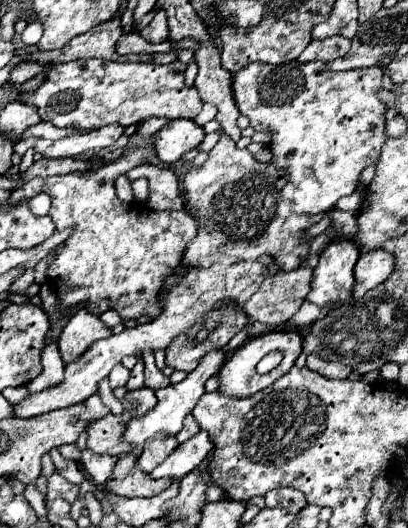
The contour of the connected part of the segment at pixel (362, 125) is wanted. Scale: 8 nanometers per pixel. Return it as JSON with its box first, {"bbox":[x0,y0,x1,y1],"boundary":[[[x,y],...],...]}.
{"bbox":[232,60,390,214],"boundary":[[[298,60],[270,66],[264,62],[252,62],[232,74],[232,92],[240,108],[240,114],[248,116],[250,126],[258,132],[272,132],[272,164],[288,172],[290,184],[296,188],[294,206],[306,214],[330,212],[342,196],[348,196],[356,190],[360,172],[374,164],[380,156],[382,144],[386,142],[384,134],[384,114],[390,108],[380,100],[382,68],[358,68],[348,72],[326,70],[324,62],[300,64]]]}

